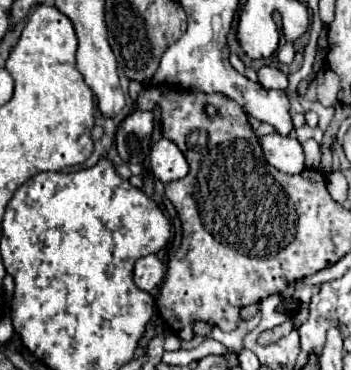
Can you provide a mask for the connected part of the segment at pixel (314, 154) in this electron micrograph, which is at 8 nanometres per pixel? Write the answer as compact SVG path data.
M308 139L302 143L304 155L306 155L306 167L318 169L320 167L320 145L314 139Z

